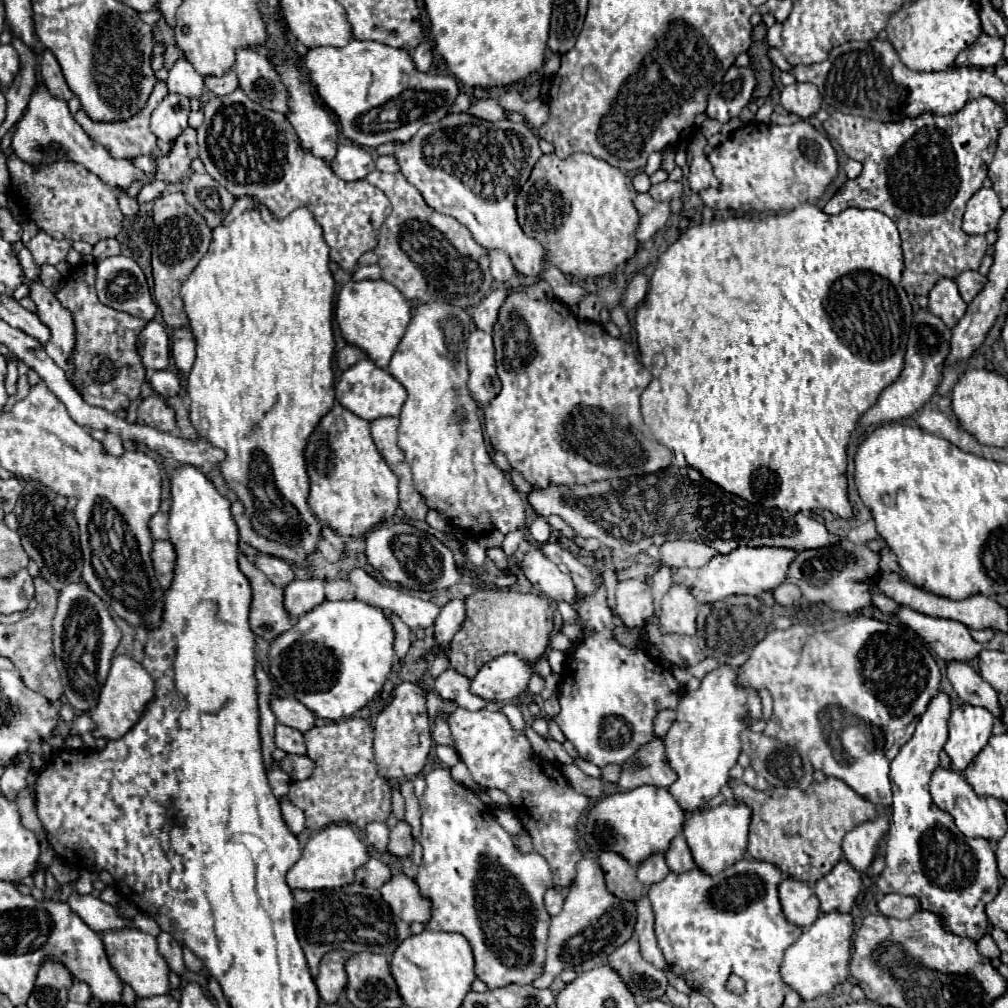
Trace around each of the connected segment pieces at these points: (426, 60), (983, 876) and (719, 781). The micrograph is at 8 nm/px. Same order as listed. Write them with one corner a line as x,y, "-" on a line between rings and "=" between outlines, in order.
427,42
419,44
419,46
415,48
415,52
413,52
413,64
415,64
415,68
417,68
419,72
427,72
429,66
431,66
431,60
433,60
433,56
431,56
429,44
427,44
=
939,692
919,718
913,738
891,762
889,780
893,804
887,830
885,870
877,876
877,888
883,894
897,892
919,898
921,908
937,914
947,932
977,942
987,934
989,922
985,904
999,892
999,870
991,844
983,838
967,838
961,834
953,818
939,810
929,794
931,774
939,768
939,752
947,742
949,714
949,696
=
721,666
709,672
699,690
685,692
677,706
677,720
663,738
665,754
671,768
677,772
677,780
669,786
669,792
685,812
697,812
707,808
707,802
721,792
729,780
729,770
737,764
741,752
739,734
747,724
743,716
751,720
761,718
761,702
757,690
735,686
733,666

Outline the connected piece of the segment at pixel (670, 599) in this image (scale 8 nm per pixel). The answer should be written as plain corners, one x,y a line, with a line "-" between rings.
671,586
669,592
661,600
661,616
659,626
663,634
695,634
695,618
699,604
683,586

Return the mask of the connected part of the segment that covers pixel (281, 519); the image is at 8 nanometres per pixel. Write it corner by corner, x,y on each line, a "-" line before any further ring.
237,198
235,206
231,208
229,216
221,222
219,228
213,230
213,242
207,250
207,254
201,258
193,274
183,282
181,286
181,298
185,302
185,310
189,316
189,326
195,338
195,364
187,378
187,394
191,398
189,406
189,418
195,430
209,440
211,446
225,450
225,460
219,462
219,470
227,482
227,486
239,496
239,500
245,506
245,512
255,528
257,534
281,542
285,546
297,546
301,544
301,550
305,554
317,552
317,544
321,540
321,522
313,516
307,498
309,498
309,476
307,476
307,462
305,462
305,446
319,424
319,420
331,410
335,396
333,396
333,352
335,352
335,338
331,328
331,314
333,314
333,294
335,294
335,282
329,270
329,246
323,242
323,232
319,230
319,224
315,218
311,218
311,212
307,208
299,208
291,212
285,220
275,222
271,218
271,212
265,206
259,206
253,198

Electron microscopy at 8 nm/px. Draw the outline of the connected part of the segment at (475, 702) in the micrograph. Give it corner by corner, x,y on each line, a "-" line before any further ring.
449,668
445,672
441,672
435,678
435,686
433,690
443,698
443,700
451,700
457,706
463,706
467,710
481,710
483,708
483,698
475,696
470,692
470,680
465,678
463,674
459,674
457,670

